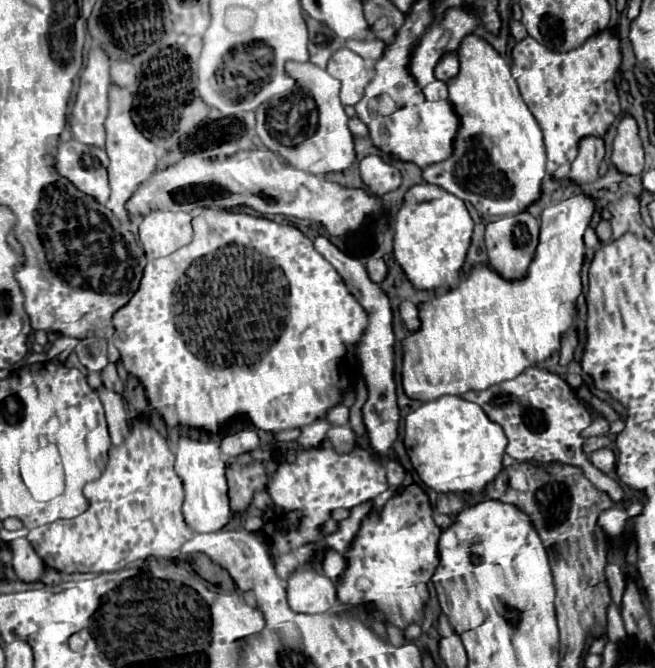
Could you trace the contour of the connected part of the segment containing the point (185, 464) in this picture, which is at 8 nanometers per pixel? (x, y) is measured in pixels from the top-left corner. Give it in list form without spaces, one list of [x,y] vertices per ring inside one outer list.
[[[180,438],[176,448],[176,474],[184,482],[184,520],[194,532],[218,532],[232,520],[226,462],[222,460],[220,446],[216,442],[196,442],[192,438]]]

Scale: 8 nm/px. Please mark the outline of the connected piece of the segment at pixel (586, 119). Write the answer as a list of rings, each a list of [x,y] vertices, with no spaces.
[[[604,30],[588,38],[580,48],[570,52],[550,52],[534,38],[524,38],[512,50],[512,78],[518,82],[520,94],[544,132],[548,164],[546,170],[554,178],[564,178],[578,152],[578,140],[594,134],[604,136],[608,126],[620,114],[616,94],[616,72],[620,68],[620,44],[612,30]]]

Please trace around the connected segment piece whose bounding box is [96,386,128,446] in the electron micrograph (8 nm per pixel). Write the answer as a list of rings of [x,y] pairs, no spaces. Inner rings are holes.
[[[100,386],[98,396],[104,404],[106,410],[106,420],[108,420],[108,430],[110,430],[110,438],[114,446],[120,446],[124,442],[124,438],[128,436],[128,422],[126,422],[126,410],[124,410],[124,402],[122,396]]]

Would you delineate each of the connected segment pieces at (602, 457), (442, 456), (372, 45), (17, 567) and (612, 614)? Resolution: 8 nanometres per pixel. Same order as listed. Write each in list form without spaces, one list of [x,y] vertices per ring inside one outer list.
[[[600,448],[600,450],[592,452],[590,460],[604,474],[612,474],[616,470],[616,456],[614,456],[614,452],[610,448]]]
[[[442,396],[438,400],[422,404],[418,410],[410,412],[406,416],[406,434],[404,434],[404,444],[410,456],[412,466],[418,472],[420,466],[420,480],[436,490],[438,494],[484,494],[488,484],[496,480],[496,476],[502,470],[502,456],[508,446],[508,440],[502,432],[502,428],[492,422],[484,410],[474,404],[466,402],[460,396]]]
[[[348,40],[346,48],[354,50],[356,54],[360,54],[362,58],[372,58],[372,60],[380,60],[384,56],[384,50],[388,48],[388,44],[384,40]]]
[[[18,538],[10,542],[12,550],[12,568],[16,576],[24,582],[36,582],[44,574],[44,562],[36,556],[28,538]]]
[[[610,604],[610,608],[608,608],[608,640],[618,644],[624,638],[626,638],[626,630],[624,630],[622,616],[620,616],[618,608],[614,604]]]

